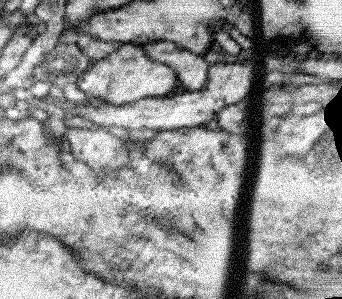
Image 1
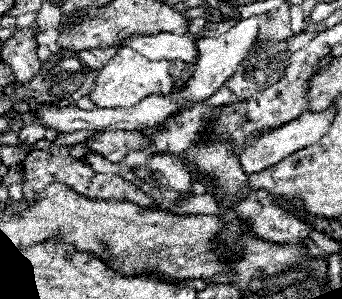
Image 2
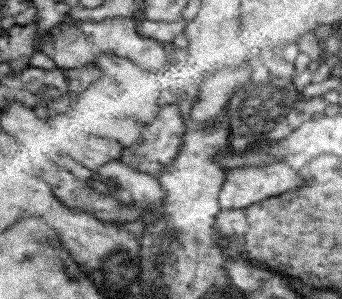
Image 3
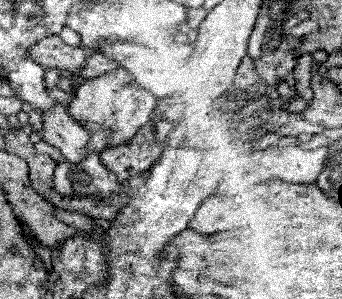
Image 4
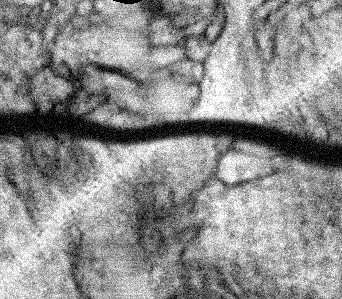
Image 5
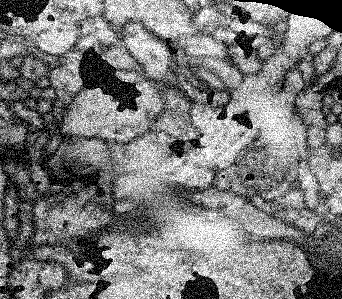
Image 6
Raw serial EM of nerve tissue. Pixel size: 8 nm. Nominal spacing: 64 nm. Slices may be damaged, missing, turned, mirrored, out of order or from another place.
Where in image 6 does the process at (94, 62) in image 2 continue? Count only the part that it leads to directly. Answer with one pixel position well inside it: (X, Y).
(116, 58)

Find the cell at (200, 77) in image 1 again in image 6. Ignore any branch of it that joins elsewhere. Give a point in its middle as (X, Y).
(153, 56)

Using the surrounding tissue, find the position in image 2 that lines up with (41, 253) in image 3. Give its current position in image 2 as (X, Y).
(80, 252)

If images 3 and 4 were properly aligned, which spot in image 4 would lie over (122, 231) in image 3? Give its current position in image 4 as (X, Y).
(86, 227)

